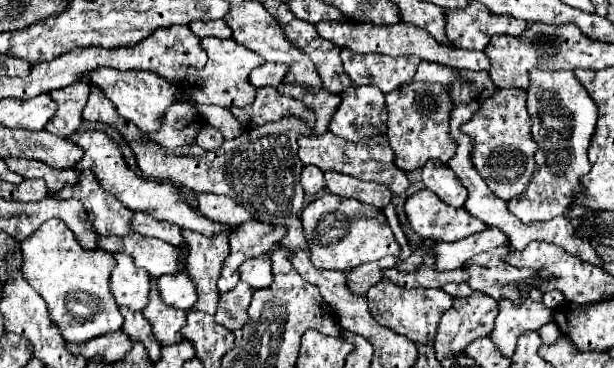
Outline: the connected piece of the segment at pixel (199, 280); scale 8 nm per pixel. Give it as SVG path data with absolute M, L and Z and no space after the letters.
M182 230L188 242L190 254L186 258L186 274L198 292L198 302L192 306L196 312L214 314L218 306L216 280L220 276L222 260L228 256L228 236L218 236L218 240L206 240L200 234Z

